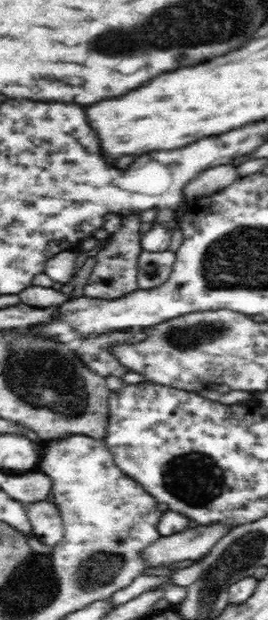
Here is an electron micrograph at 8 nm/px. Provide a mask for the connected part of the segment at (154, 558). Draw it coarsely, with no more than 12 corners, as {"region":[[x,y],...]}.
{"region":[[213,523],[161,536],[146,567],[198,562],[231,529]]}

